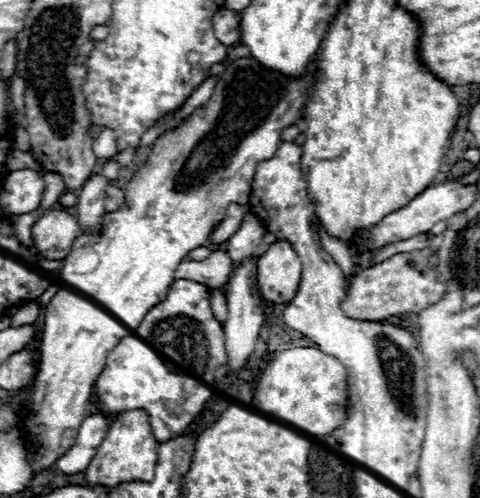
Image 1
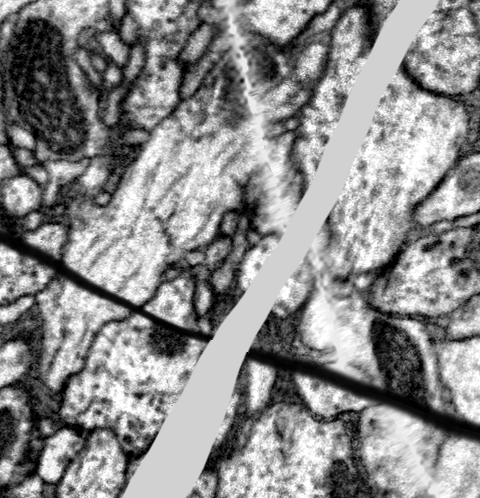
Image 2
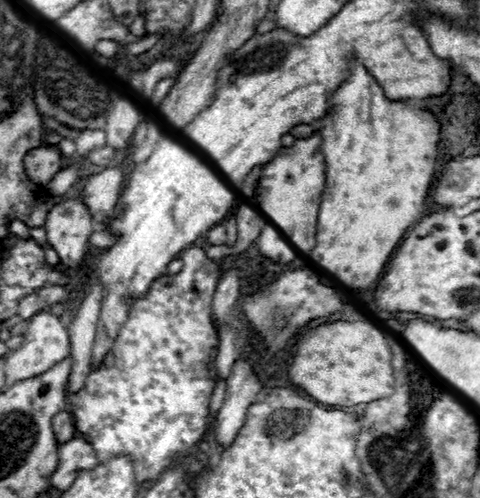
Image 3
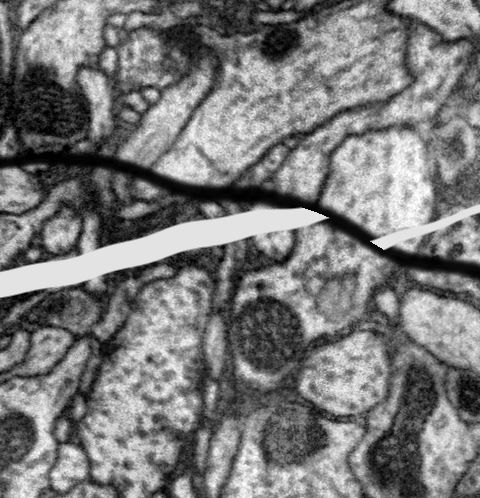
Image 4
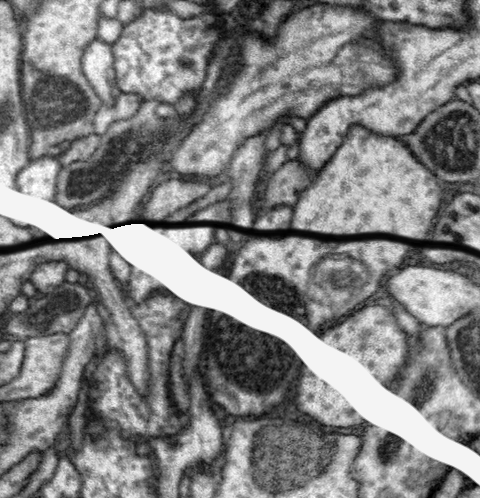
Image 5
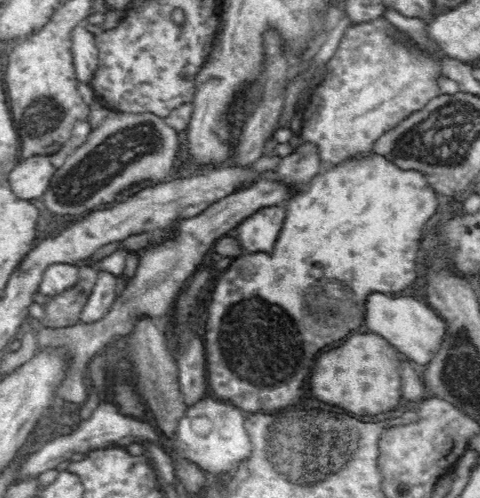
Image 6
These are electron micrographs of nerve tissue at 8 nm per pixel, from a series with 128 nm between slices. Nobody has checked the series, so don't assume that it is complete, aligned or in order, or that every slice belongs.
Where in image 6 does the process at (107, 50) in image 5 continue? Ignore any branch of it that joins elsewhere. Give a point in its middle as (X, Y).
(85, 54)

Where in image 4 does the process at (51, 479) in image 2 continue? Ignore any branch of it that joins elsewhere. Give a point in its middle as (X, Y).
(73, 464)

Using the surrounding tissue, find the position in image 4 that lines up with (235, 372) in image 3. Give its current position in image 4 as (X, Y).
(232, 381)

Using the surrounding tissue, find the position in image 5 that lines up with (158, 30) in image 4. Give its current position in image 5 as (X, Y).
(169, 28)

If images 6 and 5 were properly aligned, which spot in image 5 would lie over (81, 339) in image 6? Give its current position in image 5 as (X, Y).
(74, 342)

